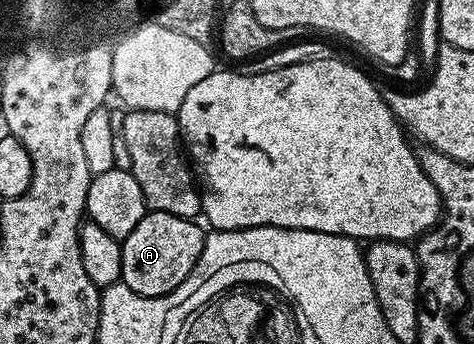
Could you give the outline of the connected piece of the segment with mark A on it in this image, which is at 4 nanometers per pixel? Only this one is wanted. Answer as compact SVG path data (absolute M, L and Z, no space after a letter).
M148 211L141 223L133 227L129 236L122 238L123 276L122 284L127 285L142 297L164 297L187 278L203 250L205 229L194 220Z

